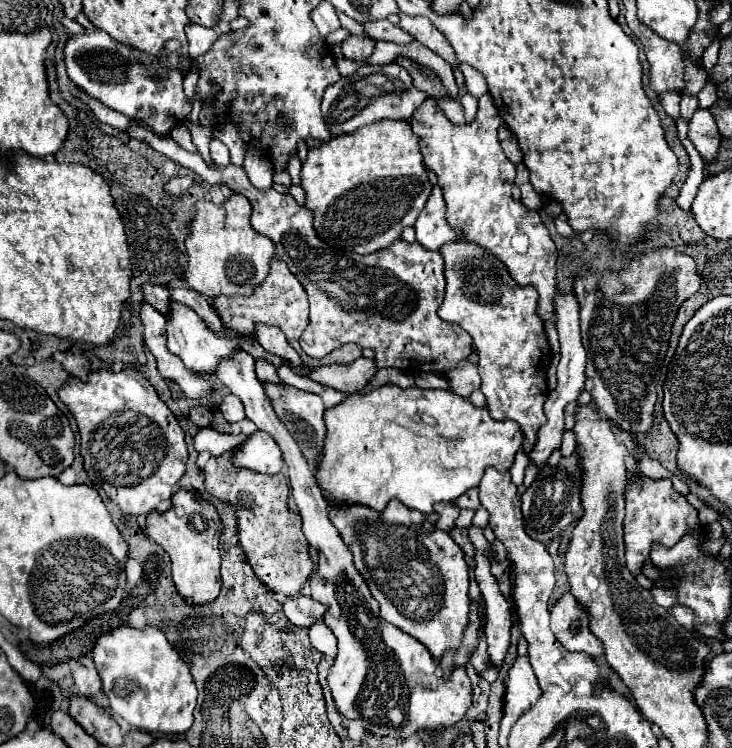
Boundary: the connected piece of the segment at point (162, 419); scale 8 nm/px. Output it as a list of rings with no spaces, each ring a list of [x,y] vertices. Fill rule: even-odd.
[[[125,367],[121,373],[99,369],[91,371],[87,381],[71,375],[57,395],[77,421],[81,455],[91,483],[99,491],[103,489],[123,513],[167,511],[177,481],[185,473],[187,443],[177,417],[157,397],[141,371],[135,367]]]

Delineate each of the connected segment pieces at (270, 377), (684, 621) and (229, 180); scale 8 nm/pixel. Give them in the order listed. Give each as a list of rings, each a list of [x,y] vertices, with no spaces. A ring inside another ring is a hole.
[[[257,359],[255,369],[257,369],[257,379],[259,379],[261,383],[275,383],[275,385],[283,385],[283,381],[281,381],[279,375],[277,375],[277,369],[275,369],[269,361],[265,361],[265,359]]]
[[[675,605],[675,607],[671,607],[671,615],[673,615],[681,625],[685,625],[687,629],[693,629],[693,619],[695,619],[693,611],[689,611],[689,609],[685,609],[685,607]]]
[[[135,121],[127,133],[171,161],[195,171],[209,185],[225,185],[249,199],[253,205],[251,227],[275,243],[277,257],[287,263],[289,271],[299,279],[309,295],[311,323],[299,339],[301,349],[309,357],[325,357],[345,343],[357,343],[359,347],[375,351],[377,369],[395,367],[411,371],[413,375],[439,373],[449,381],[449,389],[465,399],[481,387],[477,365],[467,361],[471,353],[471,337],[459,325],[445,323],[437,315],[445,295],[443,257],[437,251],[427,251],[419,243],[407,243],[403,239],[397,239],[391,247],[365,257],[327,247],[317,239],[311,223],[313,215],[307,207],[299,205],[291,195],[277,193],[275,189],[255,189],[243,167],[207,167],[199,153],[181,149],[169,133],[157,135],[141,121]],[[385,289],[389,289],[389,293],[393,291],[393,299],[389,299],[393,305],[377,305],[381,303]]]

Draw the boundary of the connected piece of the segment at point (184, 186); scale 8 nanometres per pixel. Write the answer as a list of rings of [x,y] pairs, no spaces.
[[[177,177],[171,179],[167,183],[167,193],[171,197],[181,197],[193,184],[193,179],[190,177]]]

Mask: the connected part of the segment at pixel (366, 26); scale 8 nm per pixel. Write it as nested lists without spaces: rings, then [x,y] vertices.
[[[377,19],[377,21],[367,21],[363,23],[363,31],[379,41],[393,41],[399,45],[411,43],[413,37],[409,33],[405,33],[401,27],[393,25],[389,19]]]

